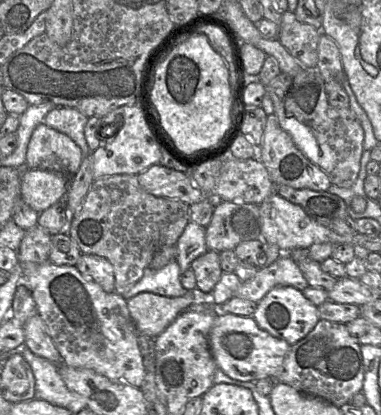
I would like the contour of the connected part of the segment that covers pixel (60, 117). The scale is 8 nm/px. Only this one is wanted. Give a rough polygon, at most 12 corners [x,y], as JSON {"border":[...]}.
{"border":[[57,107],[44,123],[70,137],[85,157],[87,116],[74,108]]}

